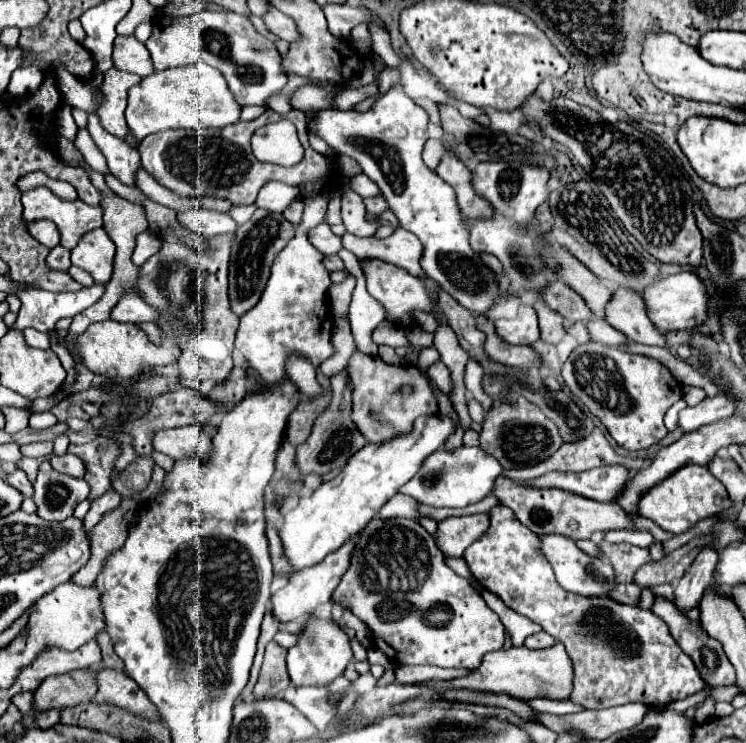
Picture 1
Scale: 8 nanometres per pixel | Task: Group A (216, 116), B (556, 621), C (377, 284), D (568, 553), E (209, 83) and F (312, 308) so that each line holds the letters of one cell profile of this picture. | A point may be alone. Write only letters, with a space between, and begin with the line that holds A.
A E
B
C
D
F

